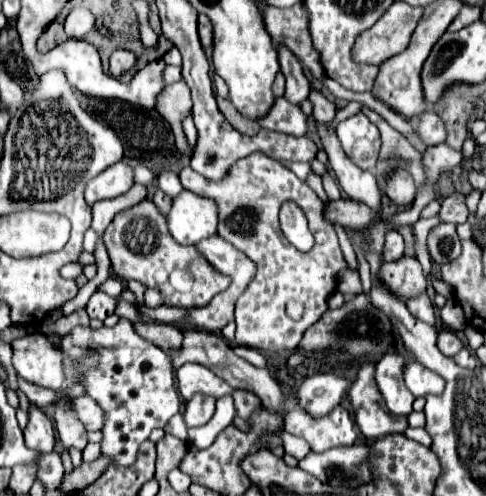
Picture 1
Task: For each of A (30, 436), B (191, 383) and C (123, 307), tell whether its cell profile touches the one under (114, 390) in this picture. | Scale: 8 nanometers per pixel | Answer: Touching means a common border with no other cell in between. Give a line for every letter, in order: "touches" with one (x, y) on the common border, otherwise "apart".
A: apart
B: touches (176, 387)
C: touches (126, 319)

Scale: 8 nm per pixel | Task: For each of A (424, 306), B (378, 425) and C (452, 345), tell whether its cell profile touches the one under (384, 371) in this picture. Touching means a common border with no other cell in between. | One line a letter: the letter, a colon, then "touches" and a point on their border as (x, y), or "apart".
A: apart
B: touches (382, 395)
C: apart

